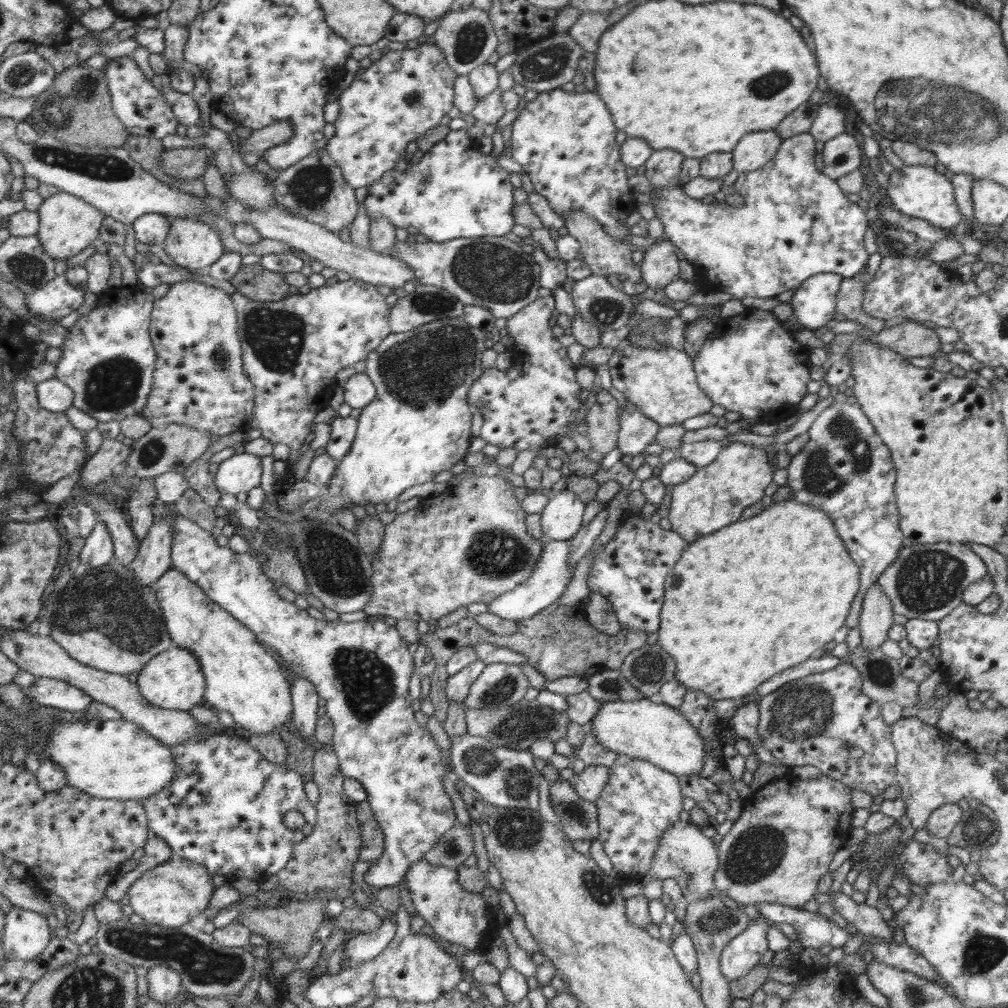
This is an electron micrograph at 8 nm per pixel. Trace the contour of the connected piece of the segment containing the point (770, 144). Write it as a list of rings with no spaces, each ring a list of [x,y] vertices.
[[[761,131],[742,136],[732,152],[734,170],[750,173],[759,170],[766,162],[774,160],[784,139],[776,131]]]

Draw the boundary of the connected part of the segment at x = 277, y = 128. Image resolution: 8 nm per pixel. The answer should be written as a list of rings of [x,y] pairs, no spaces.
[[[276,121],[270,126],[252,132],[249,138],[242,139],[240,147],[235,148],[240,154],[249,152],[262,153],[282,144],[288,142],[294,136],[294,127],[291,122]]]

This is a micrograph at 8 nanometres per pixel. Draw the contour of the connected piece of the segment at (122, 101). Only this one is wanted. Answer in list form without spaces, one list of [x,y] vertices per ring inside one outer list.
[[[133,57],[114,58],[104,71],[116,116],[122,121],[129,135],[162,140],[168,135],[176,134],[180,122],[173,113],[172,105],[168,103],[164,93],[158,91],[151,81],[144,77]]]

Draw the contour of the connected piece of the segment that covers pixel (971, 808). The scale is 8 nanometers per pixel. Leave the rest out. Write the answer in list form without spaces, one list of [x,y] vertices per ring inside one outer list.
[[[967,798],[959,800],[958,805],[964,813],[946,837],[947,843],[970,852],[992,846],[1000,833],[995,812],[981,802],[971,803]]]

